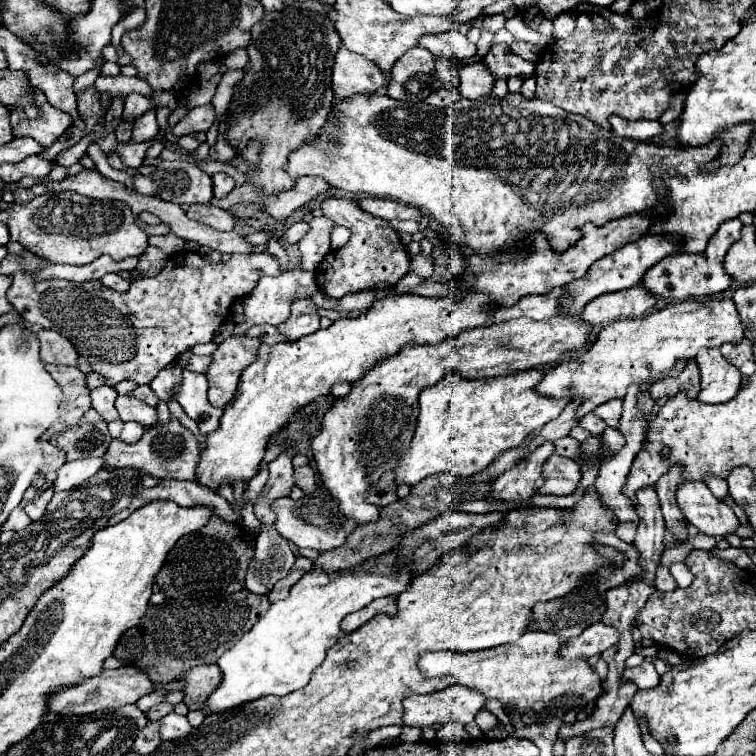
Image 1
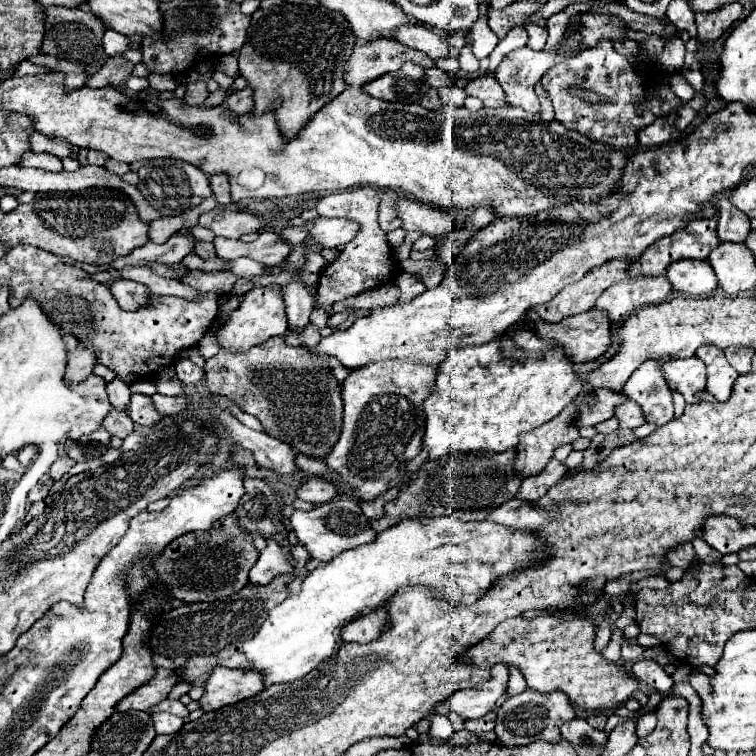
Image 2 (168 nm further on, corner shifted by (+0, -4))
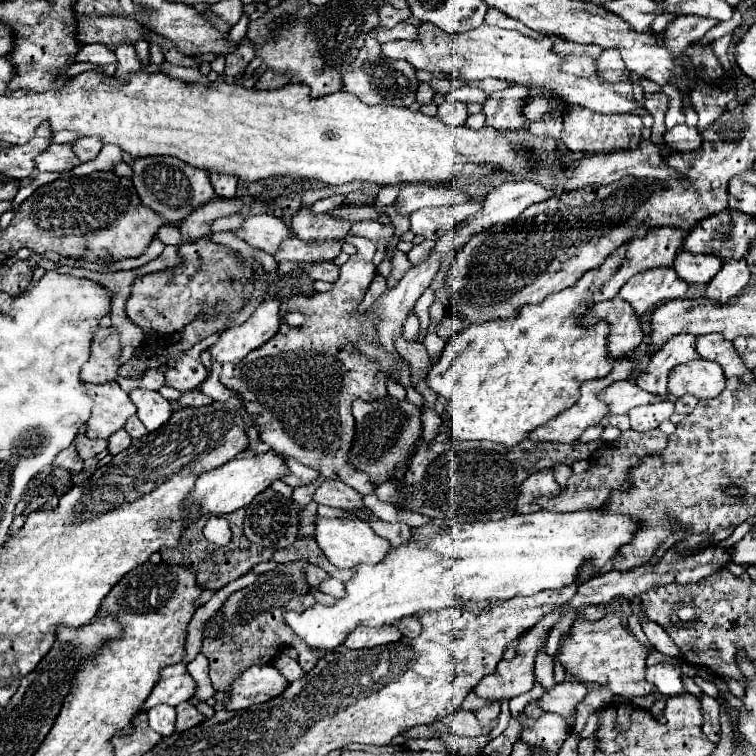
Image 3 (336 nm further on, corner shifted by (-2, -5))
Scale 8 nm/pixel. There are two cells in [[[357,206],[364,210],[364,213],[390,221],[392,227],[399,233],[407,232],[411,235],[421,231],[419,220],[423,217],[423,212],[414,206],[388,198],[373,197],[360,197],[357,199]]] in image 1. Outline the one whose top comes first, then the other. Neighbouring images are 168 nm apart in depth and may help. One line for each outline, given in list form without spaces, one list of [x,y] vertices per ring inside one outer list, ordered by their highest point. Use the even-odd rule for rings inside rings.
[[[360,197],[357,199],[357,206],[364,210],[364,213],[387,221],[419,221],[423,217],[421,209],[388,198]]]
[[[391,220],[390,224],[395,228],[399,233],[407,232],[410,235],[415,232],[421,231],[419,221],[403,221],[403,220]]]

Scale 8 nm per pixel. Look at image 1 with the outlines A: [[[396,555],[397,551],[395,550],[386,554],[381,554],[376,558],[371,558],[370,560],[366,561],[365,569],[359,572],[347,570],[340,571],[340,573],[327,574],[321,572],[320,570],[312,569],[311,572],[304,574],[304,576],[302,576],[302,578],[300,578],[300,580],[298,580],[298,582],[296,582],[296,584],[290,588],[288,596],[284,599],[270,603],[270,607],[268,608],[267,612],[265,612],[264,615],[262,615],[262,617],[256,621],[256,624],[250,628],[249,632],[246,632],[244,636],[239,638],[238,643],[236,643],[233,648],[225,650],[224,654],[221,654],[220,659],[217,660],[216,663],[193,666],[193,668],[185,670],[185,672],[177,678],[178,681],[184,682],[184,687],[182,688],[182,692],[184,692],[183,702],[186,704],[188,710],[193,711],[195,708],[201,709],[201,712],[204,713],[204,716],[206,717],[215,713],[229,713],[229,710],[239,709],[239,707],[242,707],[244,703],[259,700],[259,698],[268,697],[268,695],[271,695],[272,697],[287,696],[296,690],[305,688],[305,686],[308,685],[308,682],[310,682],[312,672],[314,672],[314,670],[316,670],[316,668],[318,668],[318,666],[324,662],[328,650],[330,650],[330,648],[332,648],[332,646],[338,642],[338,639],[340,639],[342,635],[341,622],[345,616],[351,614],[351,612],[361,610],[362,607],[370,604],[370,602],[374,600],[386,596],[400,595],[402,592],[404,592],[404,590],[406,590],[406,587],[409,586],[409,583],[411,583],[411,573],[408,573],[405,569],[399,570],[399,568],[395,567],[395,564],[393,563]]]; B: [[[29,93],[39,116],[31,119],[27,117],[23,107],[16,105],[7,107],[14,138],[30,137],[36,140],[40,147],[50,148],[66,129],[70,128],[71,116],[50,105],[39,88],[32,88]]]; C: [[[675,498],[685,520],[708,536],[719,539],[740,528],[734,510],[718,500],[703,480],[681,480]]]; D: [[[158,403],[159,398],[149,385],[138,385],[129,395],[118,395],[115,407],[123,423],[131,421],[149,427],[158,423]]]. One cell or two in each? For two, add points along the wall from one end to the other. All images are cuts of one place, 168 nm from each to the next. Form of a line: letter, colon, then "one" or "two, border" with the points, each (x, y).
A: two, border (216, 663), (220, 672), (220, 681), (204, 700), (201, 709)
B: one
C: one
D: two, border (129, 395), (142, 400), (155, 407)

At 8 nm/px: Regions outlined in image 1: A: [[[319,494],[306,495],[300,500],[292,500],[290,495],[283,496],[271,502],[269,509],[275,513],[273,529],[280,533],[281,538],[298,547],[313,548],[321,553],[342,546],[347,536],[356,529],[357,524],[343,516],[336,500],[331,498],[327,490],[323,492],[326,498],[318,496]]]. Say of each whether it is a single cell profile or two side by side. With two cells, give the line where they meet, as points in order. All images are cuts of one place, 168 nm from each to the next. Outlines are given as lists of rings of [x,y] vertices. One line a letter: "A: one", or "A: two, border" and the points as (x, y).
A: one

